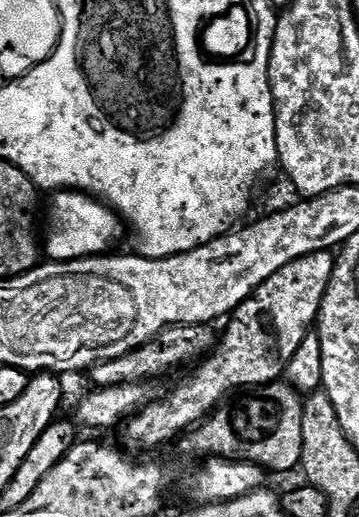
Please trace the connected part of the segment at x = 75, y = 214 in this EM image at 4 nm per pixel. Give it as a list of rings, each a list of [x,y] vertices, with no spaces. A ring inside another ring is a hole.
[[[60,190],[55,193],[52,200],[52,209],[47,209],[46,224],[48,220],[48,244],[46,240],[46,256],[52,262],[67,262],[81,260],[83,256],[98,256],[107,253],[120,240],[120,235],[126,232],[126,224],[117,213],[113,212],[107,204],[82,192]]]

